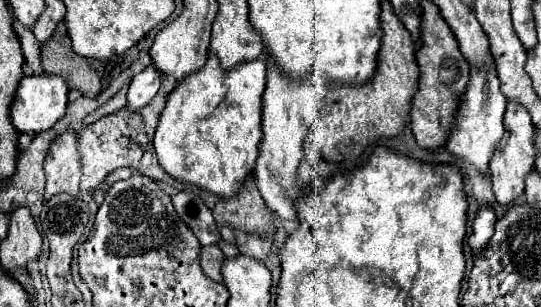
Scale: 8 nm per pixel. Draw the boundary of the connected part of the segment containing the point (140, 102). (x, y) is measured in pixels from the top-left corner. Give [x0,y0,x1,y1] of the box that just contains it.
[128,67,160,113]

